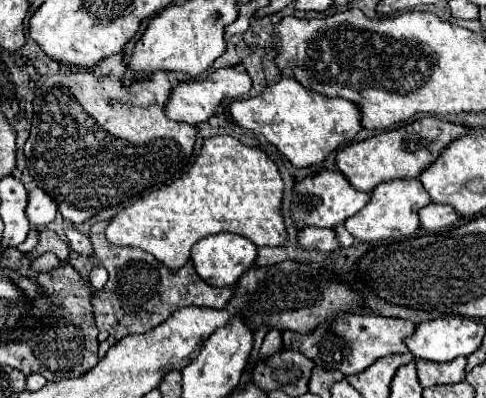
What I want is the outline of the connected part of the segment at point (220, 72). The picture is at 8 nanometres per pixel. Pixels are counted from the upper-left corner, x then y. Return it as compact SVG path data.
M223 67L223 69L217 69L215 73L211 73L209 77L205 79L185 79L185 81L179 81L173 91L171 91L171 97L167 99L167 105L165 105L165 115L173 121L181 121L181 123L189 123L189 125L199 125L203 121L207 121L217 105L223 101L223 99L235 99L235 97L241 97L241 95L247 95L251 89L251 79L245 71L241 69L235 69L235 67Z

